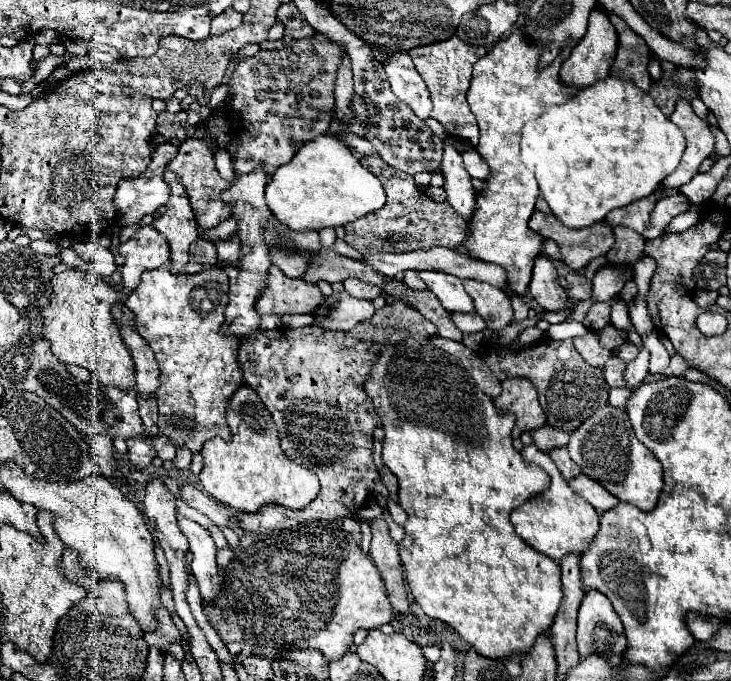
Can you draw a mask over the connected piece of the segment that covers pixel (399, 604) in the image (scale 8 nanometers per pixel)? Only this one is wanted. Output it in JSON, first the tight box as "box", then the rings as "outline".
{"box":[368,519,408,615],"outline":[[[374,519],[372,521],[372,545],[370,545],[368,555],[384,579],[386,595],[390,599],[392,609],[396,613],[406,615],[408,613],[408,593],[406,593],[404,569],[402,569],[396,545],[398,543],[388,535],[386,521]]]}

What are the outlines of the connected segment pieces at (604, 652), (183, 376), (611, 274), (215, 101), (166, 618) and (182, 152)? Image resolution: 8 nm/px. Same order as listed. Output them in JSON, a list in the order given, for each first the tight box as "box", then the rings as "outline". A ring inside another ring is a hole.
[{"box":[576,591,628,657],"outline":[[[588,591],[584,595],[578,613],[576,643],[580,657],[620,657],[628,647],[624,625],[600,591]]]},{"box":[126,265,242,453],"outline":[[[168,265],[142,273],[140,285],[128,295],[126,307],[136,315],[136,331],[152,347],[160,367],[160,387],[156,391],[158,401],[158,429],[164,437],[170,437],[172,445],[188,447],[194,453],[202,451],[202,445],[212,437],[230,441],[230,427],[226,423],[226,407],[232,393],[242,385],[242,371],[238,363],[238,341],[234,337],[222,337],[220,325],[224,323],[224,309],[228,303],[228,275],[222,267],[204,269],[198,275],[172,275]]]},{"box":[592,267,632,301],"outline":[[[602,267],[592,279],[592,299],[594,301],[608,301],[618,297],[624,283],[632,279],[632,273],[624,273],[618,267]]]},{"box":[206,85,228,109],"outline":[[[220,85],[220,87],[216,87],[214,91],[212,91],[212,95],[208,97],[208,101],[206,101],[206,107],[210,107],[210,109],[216,109],[224,99],[226,99],[226,95],[228,95],[228,85]]]},{"box":[146,607,184,661],"outline":[[[160,607],[156,615],[158,615],[158,629],[154,633],[146,635],[148,645],[156,647],[164,655],[172,655],[174,659],[182,661],[184,649],[182,649],[182,643],[180,643],[180,633],[178,633],[176,625],[172,623],[170,613],[164,607]]]},{"box":[168,139,232,229],"outline":[[[186,139],[180,147],[178,147],[178,155],[170,161],[168,169],[172,173],[176,173],[178,181],[184,185],[186,189],[186,195],[190,199],[190,205],[192,205],[192,211],[194,211],[194,217],[196,217],[196,223],[200,225],[200,229],[212,229],[216,227],[218,223],[230,219],[232,211],[230,211],[230,205],[226,205],[220,195],[222,191],[226,191],[230,187],[230,183],[226,183],[216,167],[214,167],[214,157],[212,157],[212,151],[208,147],[206,141],[202,139]]]}]

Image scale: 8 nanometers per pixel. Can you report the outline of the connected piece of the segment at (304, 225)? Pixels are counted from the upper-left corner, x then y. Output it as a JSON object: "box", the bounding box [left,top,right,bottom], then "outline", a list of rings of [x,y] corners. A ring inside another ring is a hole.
{"box":[266,135,386,231],"outline":[[[320,135],[314,141],[304,143],[290,163],[276,169],[274,177],[266,185],[266,203],[272,215],[294,231],[320,231],[324,227],[348,225],[372,211],[382,209],[384,201],[386,193],[382,183],[370,171],[366,171],[354,157],[354,153],[346,149],[346,145],[334,135]]]}

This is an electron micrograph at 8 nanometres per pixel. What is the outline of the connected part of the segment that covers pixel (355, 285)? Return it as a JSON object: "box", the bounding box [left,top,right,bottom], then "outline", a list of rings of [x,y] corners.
{"box":[344,279,382,301],"outline":[[[346,279],[344,281],[344,289],[352,297],[356,297],[356,299],[368,299],[368,301],[376,299],[378,295],[382,295],[382,289],[378,289],[374,285],[368,285],[368,283],[362,283],[358,279]]]}

